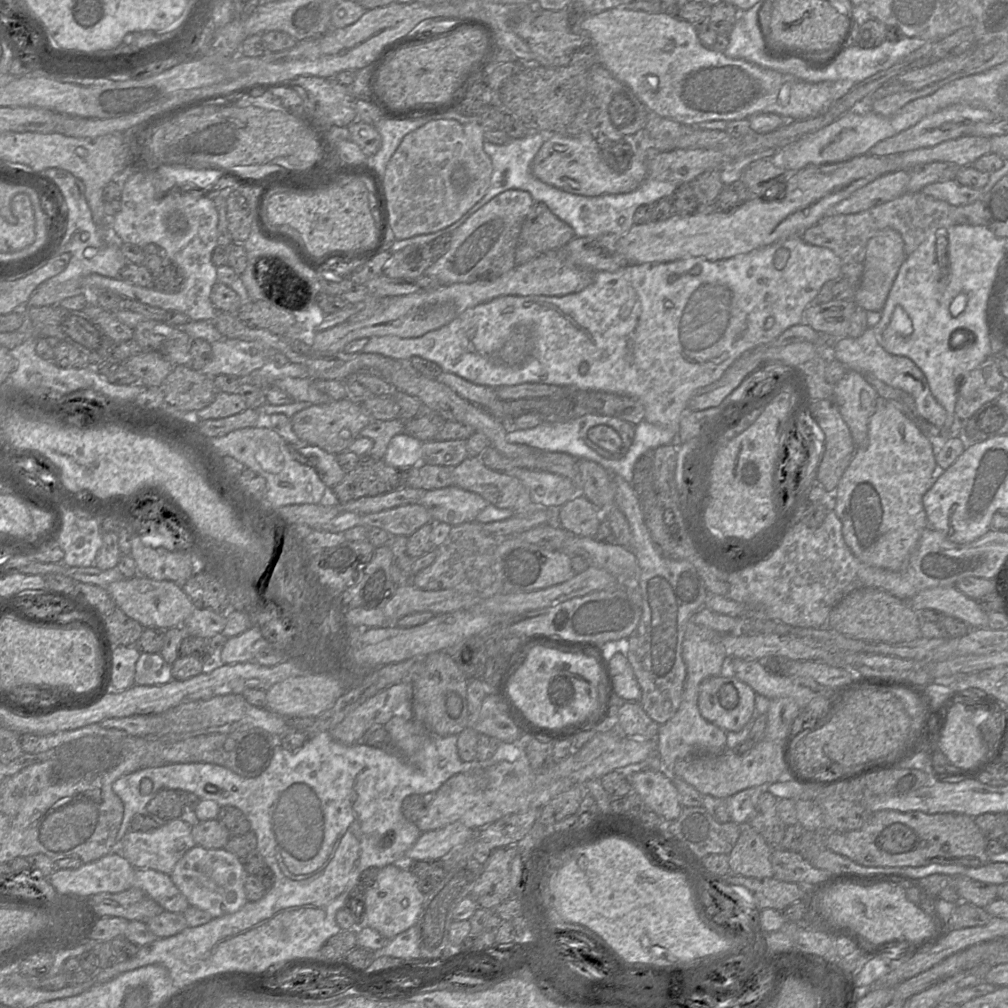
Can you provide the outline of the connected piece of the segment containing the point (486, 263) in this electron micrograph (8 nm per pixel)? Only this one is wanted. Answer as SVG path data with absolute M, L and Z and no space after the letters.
M507 190L495 196L450 234L449 250L429 266L423 275L436 278L442 284L454 284L494 279L508 272L516 266L518 237L533 205L532 196L522 190Z

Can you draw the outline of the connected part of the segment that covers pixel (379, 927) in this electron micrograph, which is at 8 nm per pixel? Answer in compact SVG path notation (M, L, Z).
M387 865L379 869L372 884L364 892L359 926L370 927L390 940L416 924L424 901L425 894L409 867Z

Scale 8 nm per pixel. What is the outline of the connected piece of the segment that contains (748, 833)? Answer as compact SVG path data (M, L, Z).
M743 827L737 843L728 854L730 872L744 877L774 878L770 862L773 849L752 827Z

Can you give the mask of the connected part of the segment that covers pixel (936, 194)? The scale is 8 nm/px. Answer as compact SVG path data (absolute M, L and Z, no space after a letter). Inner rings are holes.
M956 179L925 186L922 193L954 206L964 206L981 200L982 190L960 184Z

